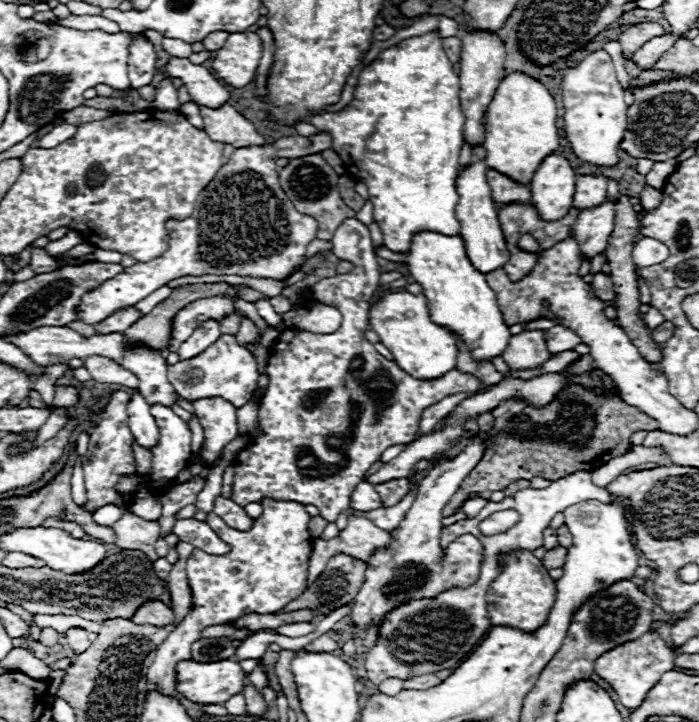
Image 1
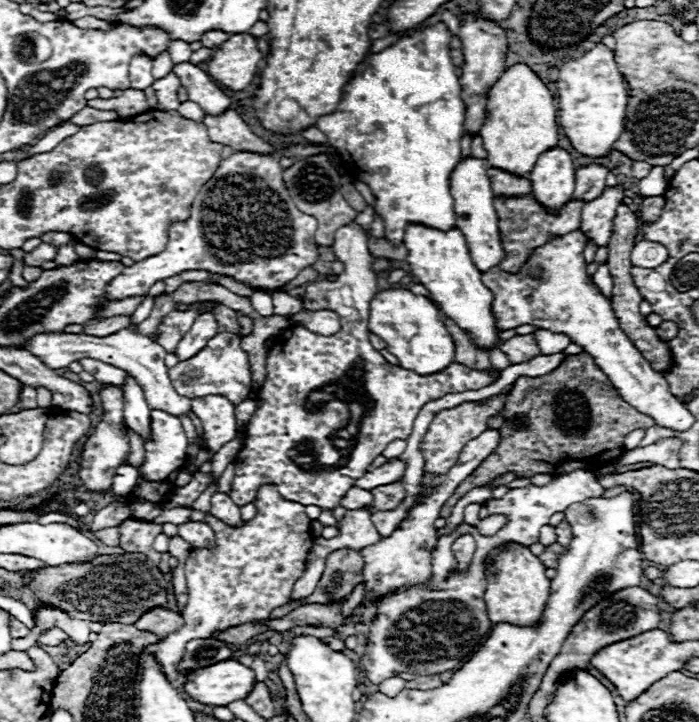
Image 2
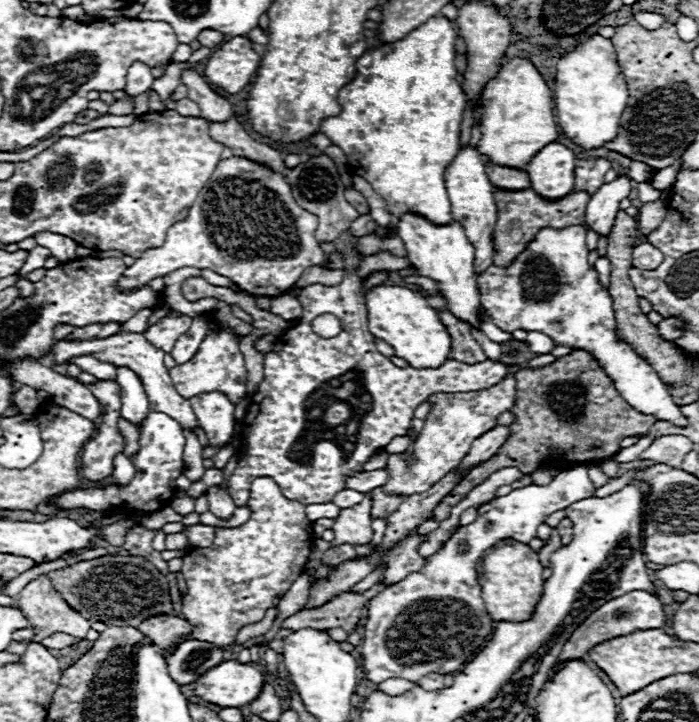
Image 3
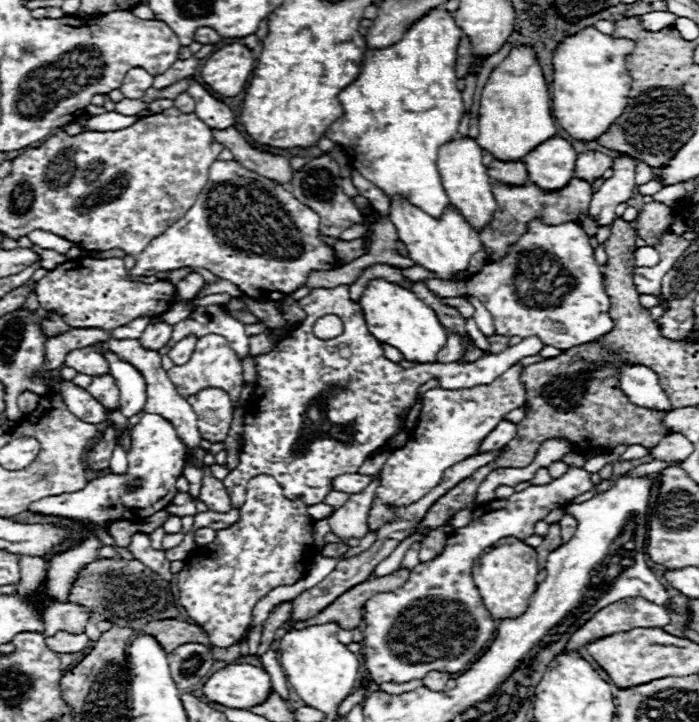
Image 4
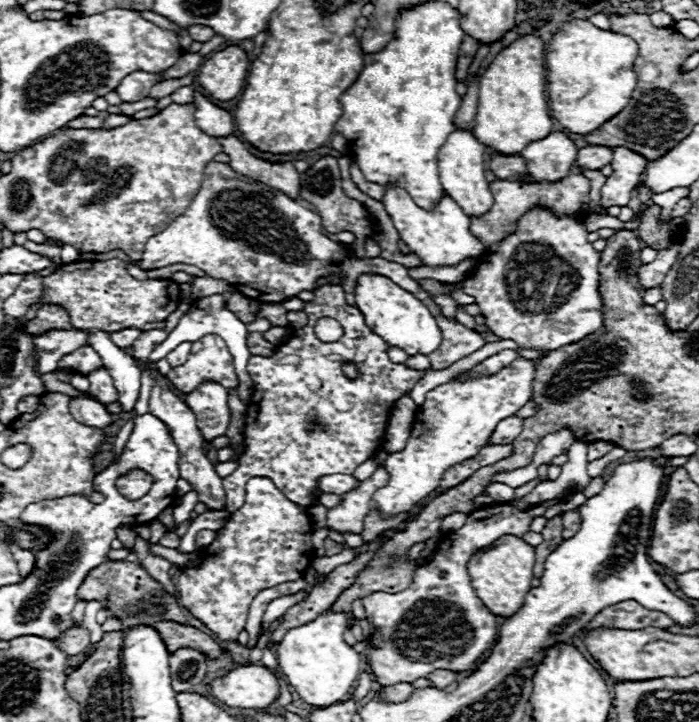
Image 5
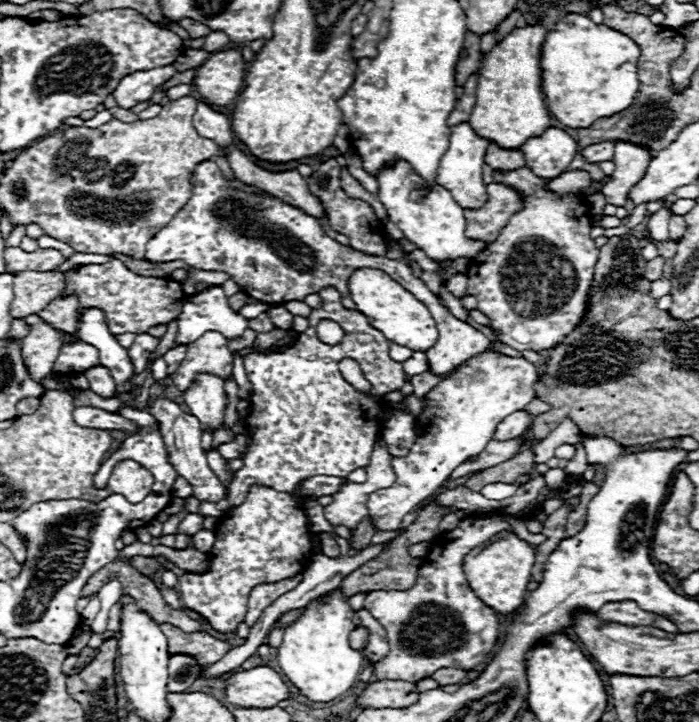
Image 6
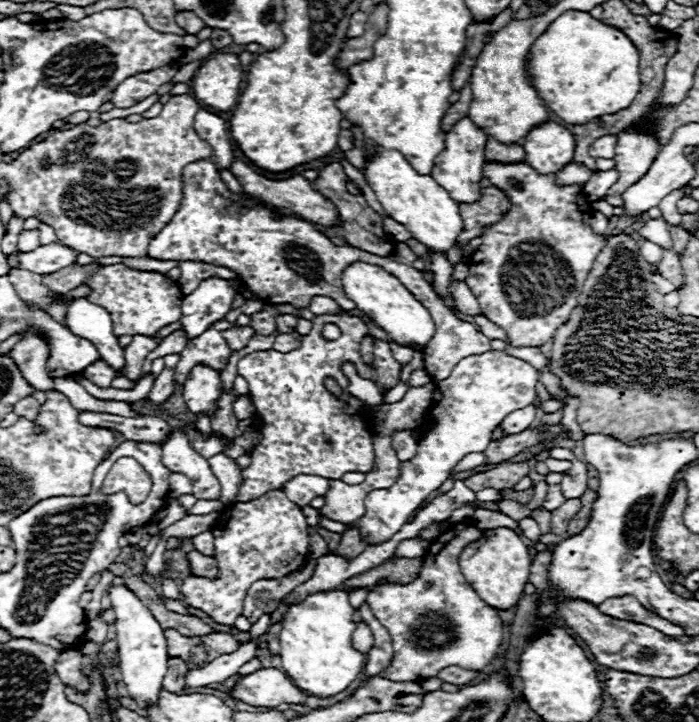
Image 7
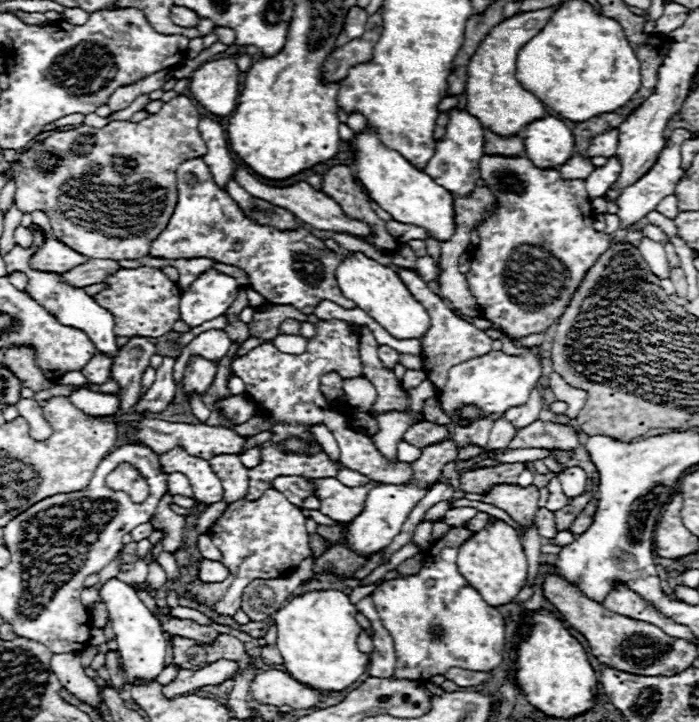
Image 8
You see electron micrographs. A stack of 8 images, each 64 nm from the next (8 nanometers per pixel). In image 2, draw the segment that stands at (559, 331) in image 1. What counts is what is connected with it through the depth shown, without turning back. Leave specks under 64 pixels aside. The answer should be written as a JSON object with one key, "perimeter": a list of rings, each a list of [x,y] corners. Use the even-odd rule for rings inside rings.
{"perimeter":[[[536,330],[534,332],[536,342],[542,350],[542,354],[558,354],[562,352],[568,344],[572,344],[572,340],[564,334],[556,334],[556,332],[544,332],[544,330]]]}

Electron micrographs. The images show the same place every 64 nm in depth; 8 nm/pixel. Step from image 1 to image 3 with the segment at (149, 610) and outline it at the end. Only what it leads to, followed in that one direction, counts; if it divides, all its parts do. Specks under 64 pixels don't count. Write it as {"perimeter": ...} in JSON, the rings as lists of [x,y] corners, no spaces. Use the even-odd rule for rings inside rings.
{"perimeter":[[[160,614],[160,616],[150,616],[148,620],[144,620],[144,624],[140,624],[138,630],[144,632],[156,646],[168,648],[180,636],[188,634],[192,630],[192,626],[184,618],[180,618],[180,616]]]}

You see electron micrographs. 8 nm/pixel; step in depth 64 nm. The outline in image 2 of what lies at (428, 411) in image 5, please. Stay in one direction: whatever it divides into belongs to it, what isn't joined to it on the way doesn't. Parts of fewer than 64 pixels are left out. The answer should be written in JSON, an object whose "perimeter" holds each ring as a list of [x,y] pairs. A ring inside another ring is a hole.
{"perimeter":[[[506,392],[500,394],[500,396],[494,396],[488,404],[482,404],[482,406],[476,406],[472,402],[464,402],[460,406],[456,406],[456,408],[442,410],[434,418],[434,422],[430,424],[426,436],[424,436],[422,444],[420,444],[420,450],[422,450],[422,454],[426,458],[426,468],[424,470],[426,472],[438,472],[438,474],[448,472],[448,468],[456,464],[458,454],[466,446],[466,442],[480,436],[480,432],[486,430],[486,420],[490,416],[496,416],[504,408],[504,398],[506,398]]]}

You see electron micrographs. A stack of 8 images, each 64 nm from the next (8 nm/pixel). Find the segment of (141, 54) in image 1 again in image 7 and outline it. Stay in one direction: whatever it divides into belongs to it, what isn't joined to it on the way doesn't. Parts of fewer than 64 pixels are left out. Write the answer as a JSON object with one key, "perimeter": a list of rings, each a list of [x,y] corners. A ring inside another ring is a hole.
{"perimeter":[[[174,64],[164,66],[164,68],[156,68],[152,72],[142,72],[136,76],[130,76],[128,80],[120,82],[118,88],[112,94],[112,102],[116,108],[130,108],[136,102],[156,94],[156,90],[170,82],[172,76],[178,72],[178,68]]]}

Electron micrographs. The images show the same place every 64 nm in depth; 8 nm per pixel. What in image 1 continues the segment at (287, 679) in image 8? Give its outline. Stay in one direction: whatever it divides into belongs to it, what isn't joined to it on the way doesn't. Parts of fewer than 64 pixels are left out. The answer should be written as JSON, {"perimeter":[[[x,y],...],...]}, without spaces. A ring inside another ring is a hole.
{"perimeter":[[[182,660],[176,666],[176,680],[176,690],[198,704],[224,704],[244,688],[244,672],[234,660],[208,664]]]}

